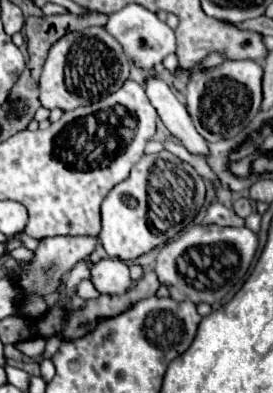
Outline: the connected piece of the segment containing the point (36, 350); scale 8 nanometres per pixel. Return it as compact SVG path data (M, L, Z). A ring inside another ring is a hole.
M32 339L32 341L24 341L24 343L18 343L16 345L24 355L32 357L32 359L38 359L42 353L44 353L44 347L46 347L46 341L44 339Z

